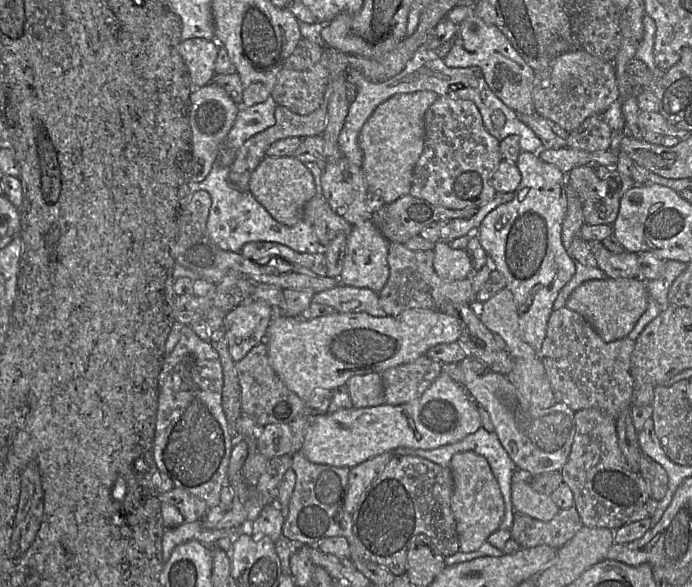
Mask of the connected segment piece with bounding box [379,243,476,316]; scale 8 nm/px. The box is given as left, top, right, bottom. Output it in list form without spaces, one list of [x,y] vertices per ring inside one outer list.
[[[390,243],[388,249],[389,277],[379,292],[379,303],[386,315],[398,315],[412,309],[437,309],[444,301],[476,306],[476,293],[471,278],[445,281],[438,276],[433,267],[433,250],[413,251],[400,243]]]

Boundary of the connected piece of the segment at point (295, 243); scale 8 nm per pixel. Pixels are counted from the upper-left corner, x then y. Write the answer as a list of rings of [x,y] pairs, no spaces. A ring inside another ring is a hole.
[[[216,163],[203,182],[191,184],[189,180],[189,186],[193,191],[192,197],[199,191],[206,191],[211,197],[212,204],[209,209],[206,230],[214,244],[225,251],[234,253],[240,253],[242,247],[250,242],[278,243],[298,253],[313,254],[322,250],[311,225],[301,221],[289,227],[277,222],[255,200],[249,190],[238,191],[230,185],[229,171],[229,167]]]

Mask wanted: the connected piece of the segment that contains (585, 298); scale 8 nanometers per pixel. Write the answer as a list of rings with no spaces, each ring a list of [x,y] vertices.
[[[608,277],[583,282],[572,291],[565,307],[583,316],[604,341],[613,342],[626,337],[632,331],[647,309],[648,300],[646,283],[641,279]]]

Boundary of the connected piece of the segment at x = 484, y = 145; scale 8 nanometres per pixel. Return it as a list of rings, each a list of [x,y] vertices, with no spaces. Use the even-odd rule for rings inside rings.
[[[438,96],[424,116],[425,143],[412,174],[409,195],[447,209],[481,207],[493,200],[497,191],[491,186],[489,178],[503,161],[500,153],[500,141],[486,130],[481,114],[470,100],[452,99]]]

